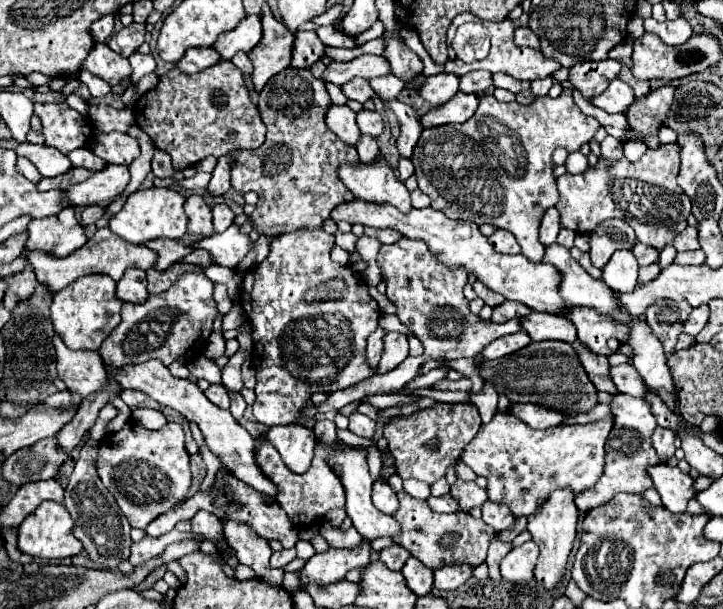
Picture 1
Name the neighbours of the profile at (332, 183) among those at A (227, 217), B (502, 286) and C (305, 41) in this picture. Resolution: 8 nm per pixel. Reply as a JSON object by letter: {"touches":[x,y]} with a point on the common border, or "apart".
{"A":"apart","B":{"touches":[339,205]},"C":{"touches":[299,68]}}

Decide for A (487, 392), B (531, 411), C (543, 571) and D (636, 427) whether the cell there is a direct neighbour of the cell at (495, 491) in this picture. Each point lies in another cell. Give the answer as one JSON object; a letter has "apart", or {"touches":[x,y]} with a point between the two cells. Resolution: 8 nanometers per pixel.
{"A":{"touches":[491,419]},"B":{"touches":[532,426]},"C":{"touches":[549,493]},"D":{"touches":[603,459]}}

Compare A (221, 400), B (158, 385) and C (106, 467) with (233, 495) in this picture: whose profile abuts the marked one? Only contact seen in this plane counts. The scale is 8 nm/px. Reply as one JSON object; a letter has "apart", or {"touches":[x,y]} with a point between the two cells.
{"A":"apart","B":{"touches":[247,485]},"C":{"touches":[165,513]}}

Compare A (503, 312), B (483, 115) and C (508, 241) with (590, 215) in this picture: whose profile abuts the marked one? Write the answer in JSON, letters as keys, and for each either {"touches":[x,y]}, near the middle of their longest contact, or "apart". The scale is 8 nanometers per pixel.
{"A":"apart","B":{"touches":[557,190]},"C":"apart"}

